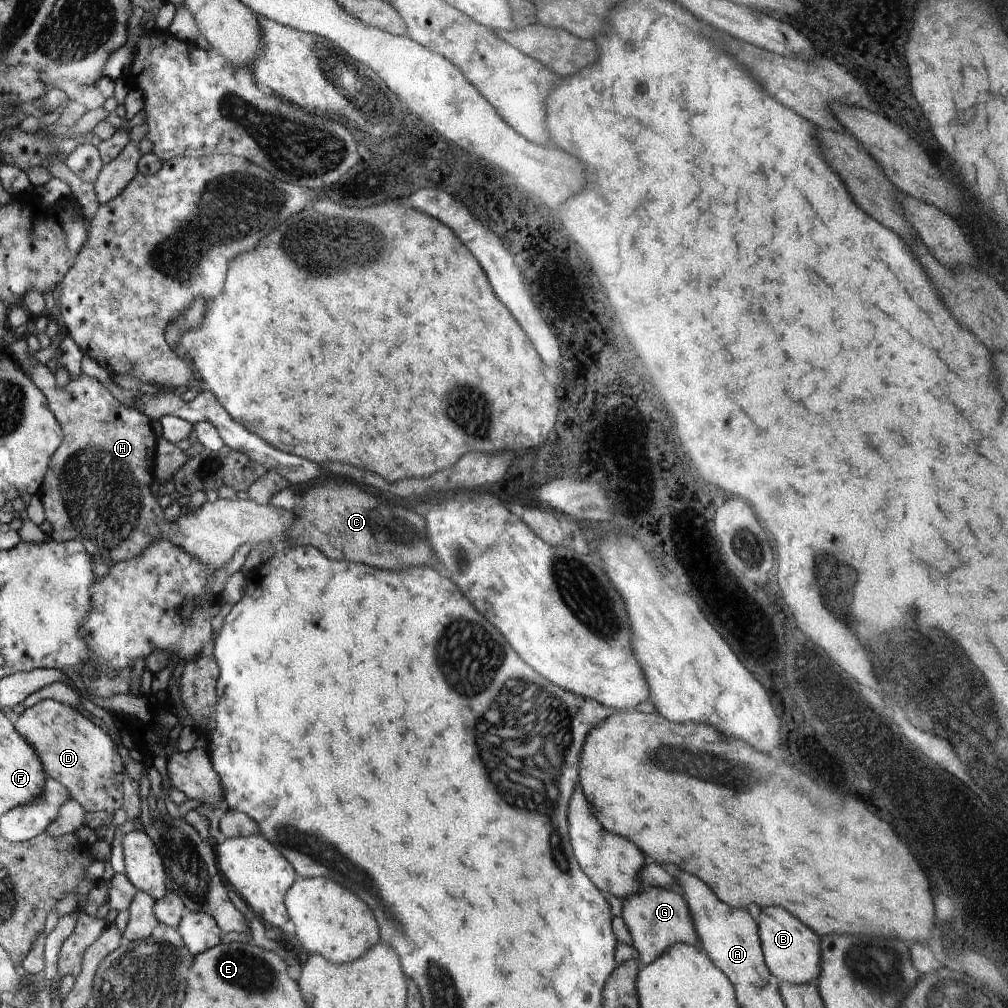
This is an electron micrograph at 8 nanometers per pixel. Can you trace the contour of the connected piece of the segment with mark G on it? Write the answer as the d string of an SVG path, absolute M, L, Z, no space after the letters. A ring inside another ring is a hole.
M643 887L634 896L623 900L621 917L632 936L632 944L638 951L641 965L654 962L665 950L676 943L701 949L689 906L678 890Z

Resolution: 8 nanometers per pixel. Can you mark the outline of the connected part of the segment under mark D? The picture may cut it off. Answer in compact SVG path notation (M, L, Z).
M46 699L19 714L17 729L34 746L46 774L68 789L70 799L90 812L106 810L114 813L120 808L124 766L122 762L112 762L118 760L112 737L104 734L88 718L66 704Z

